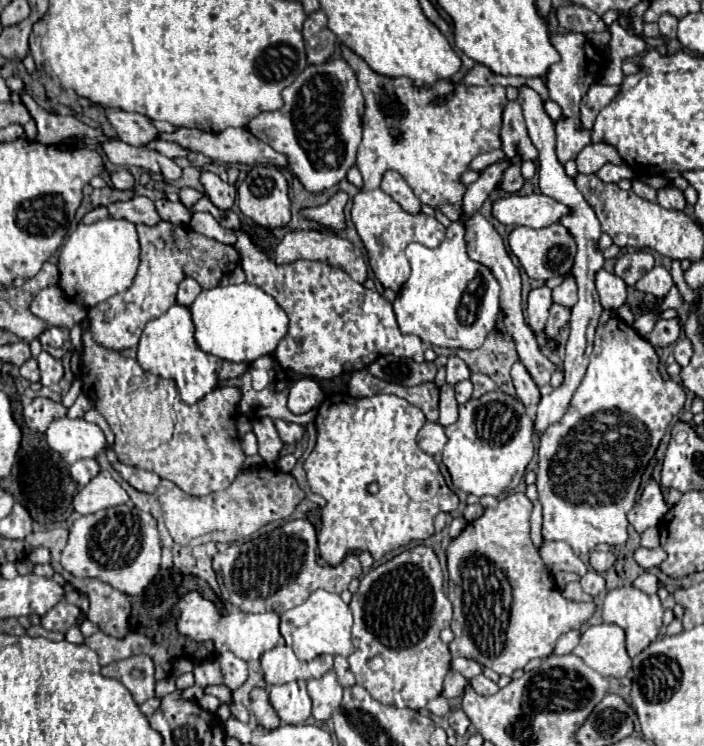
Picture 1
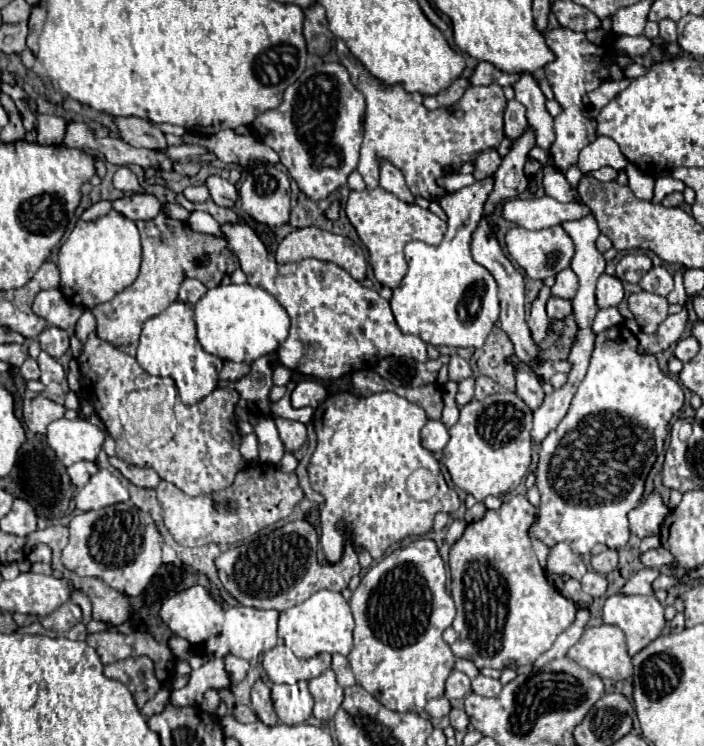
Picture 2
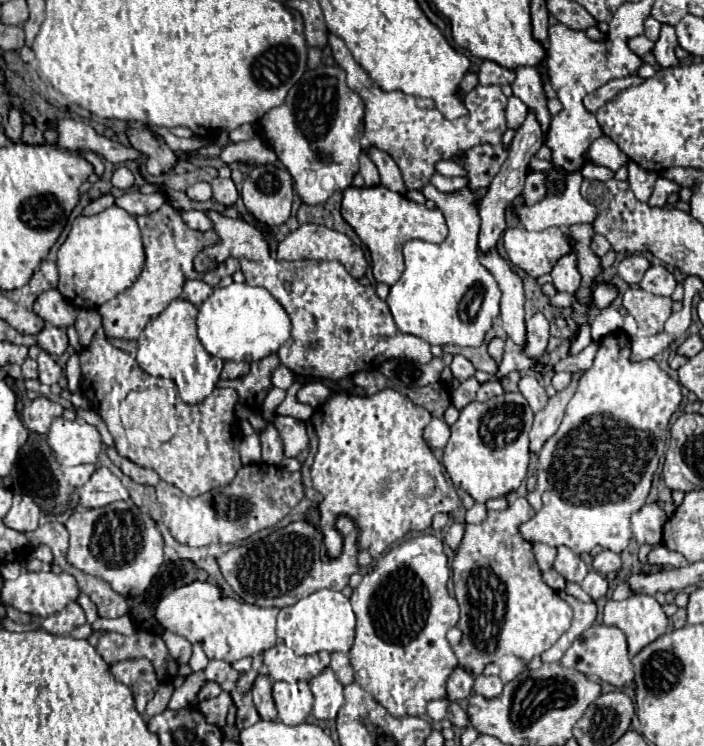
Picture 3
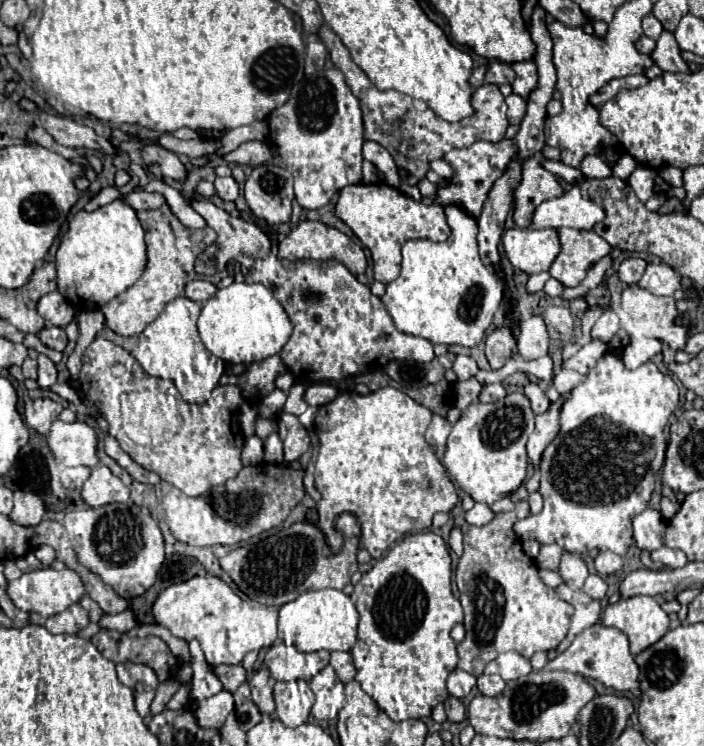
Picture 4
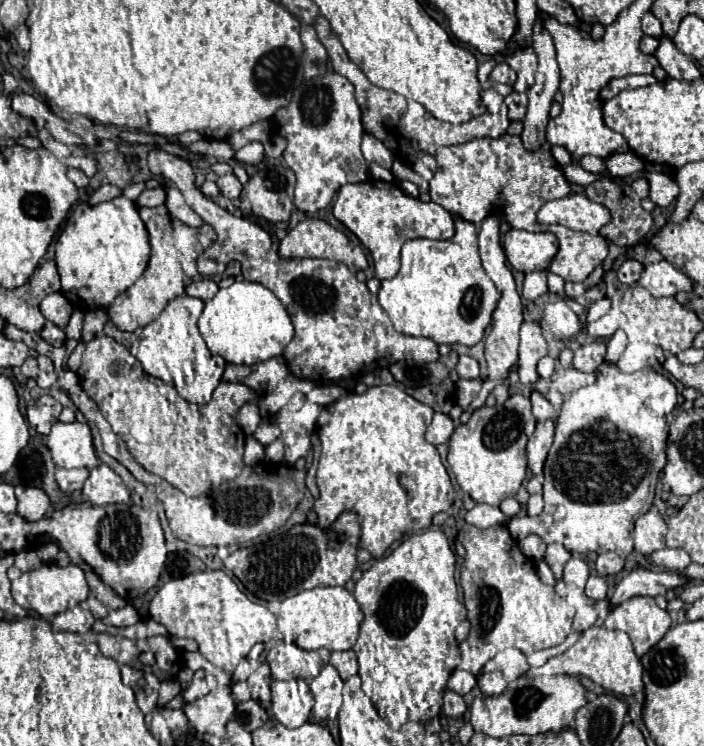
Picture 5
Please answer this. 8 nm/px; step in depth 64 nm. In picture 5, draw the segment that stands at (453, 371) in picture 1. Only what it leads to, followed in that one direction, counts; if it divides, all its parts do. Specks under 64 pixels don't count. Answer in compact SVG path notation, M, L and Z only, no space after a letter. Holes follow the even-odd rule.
M460 356L456 372L458 372L460 378L478 378L480 376L478 362L472 356Z

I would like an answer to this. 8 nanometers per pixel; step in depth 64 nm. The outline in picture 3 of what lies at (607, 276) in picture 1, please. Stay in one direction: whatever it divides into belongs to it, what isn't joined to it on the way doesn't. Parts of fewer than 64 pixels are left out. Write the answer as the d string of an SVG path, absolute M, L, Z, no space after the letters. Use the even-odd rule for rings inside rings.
M602 282L592 294L593 303L598 308L608 308L618 296L618 288L612 282Z

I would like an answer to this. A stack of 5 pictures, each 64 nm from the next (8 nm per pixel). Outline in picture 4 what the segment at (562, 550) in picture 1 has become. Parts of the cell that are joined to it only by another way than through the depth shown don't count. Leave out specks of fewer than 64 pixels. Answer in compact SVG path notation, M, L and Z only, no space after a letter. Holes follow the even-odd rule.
M562 552L558 572L560 572L560 576L564 578L564 582L574 592L582 590L582 584L584 584L586 576L588 576L588 568L586 568L584 560L578 554L572 554L572 552Z

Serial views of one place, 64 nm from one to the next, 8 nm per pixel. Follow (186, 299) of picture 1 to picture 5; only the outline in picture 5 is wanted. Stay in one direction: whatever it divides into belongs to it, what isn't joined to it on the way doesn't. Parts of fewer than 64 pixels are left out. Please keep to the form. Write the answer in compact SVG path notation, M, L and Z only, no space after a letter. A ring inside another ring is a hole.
M204 278L204 280L198 280L198 282L192 282L192 284L188 284L188 288L186 288L186 294L188 294L188 296L200 298L202 302L210 300L216 292L218 292L218 284L216 284L214 280L210 280L210 278Z

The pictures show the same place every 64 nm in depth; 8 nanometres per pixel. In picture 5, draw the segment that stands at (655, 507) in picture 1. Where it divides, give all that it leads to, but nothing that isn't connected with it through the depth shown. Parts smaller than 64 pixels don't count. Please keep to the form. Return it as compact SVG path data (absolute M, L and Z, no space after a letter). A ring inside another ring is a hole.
M654 506L634 522L634 548L644 556L650 556L652 552L664 548L664 536L666 522Z

